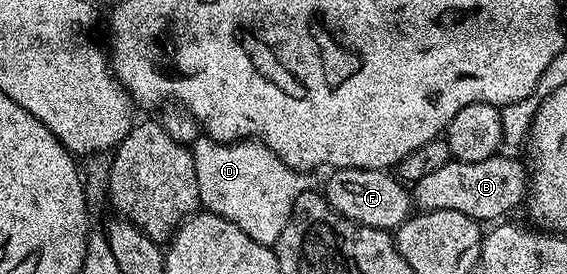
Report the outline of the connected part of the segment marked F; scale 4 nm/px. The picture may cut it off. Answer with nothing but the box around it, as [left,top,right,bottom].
[324,169,411,231]

